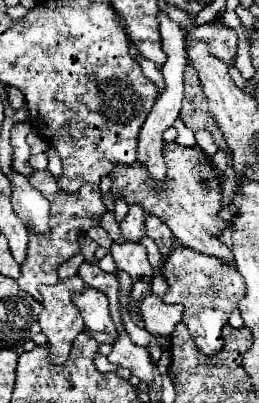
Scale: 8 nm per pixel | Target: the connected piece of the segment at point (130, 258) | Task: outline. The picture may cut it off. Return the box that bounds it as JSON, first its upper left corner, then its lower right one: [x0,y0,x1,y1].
[110,242,152,300]

